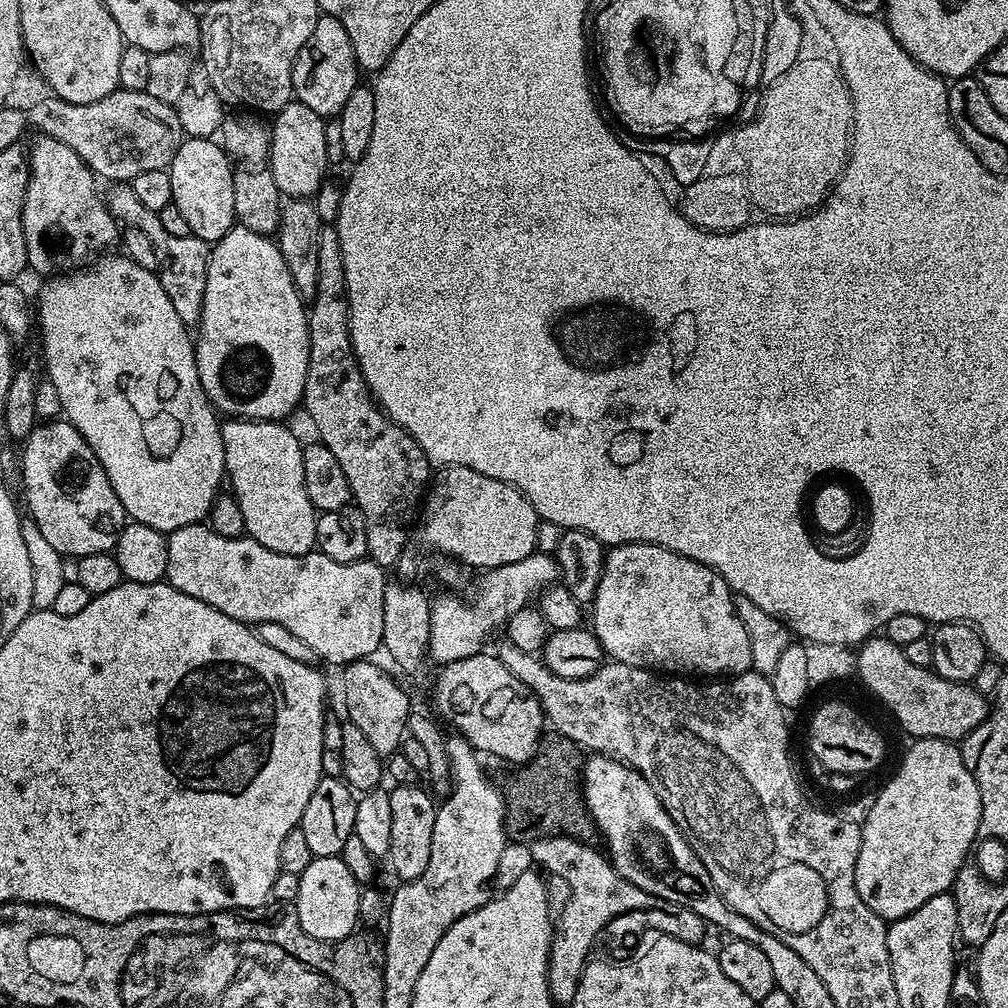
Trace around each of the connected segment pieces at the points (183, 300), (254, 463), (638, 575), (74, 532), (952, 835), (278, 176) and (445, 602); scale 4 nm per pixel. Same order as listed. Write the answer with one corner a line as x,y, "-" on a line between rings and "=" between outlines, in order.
116,182
106,192
108,211
123,222
127,227
137,228
150,242
154,242
154,254
156,255
155,271
162,282
162,290
170,297
178,318
189,326
200,323
200,311
206,294
206,270
208,269
209,241
190,235
186,238
177,238
162,227
160,213
149,210
147,206
134,194
131,183
=
228,418
221,423
220,433
222,434
222,446
224,447
224,471
226,473
227,483
232,483
230,488
231,495
236,497
238,506
242,510
242,522
244,523
244,532
257,540
266,550
274,550
274,554
290,554
291,556
304,556
307,552
316,548
316,507
306,498
306,477
302,474
302,454
304,453
304,444
299,440
290,429
287,423
274,420
241,420
239,418
=
618,544
607,549
604,558
604,569
602,578
598,582
596,597
590,601
592,608
592,624
590,630
598,638
602,646
605,657
609,661
625,664
626,666
638,666
649,669
657,674
671,674
676,678
731,678
740,676
744,672
753,671
751,660
750,637
746,632
746,627
739,620
735,612
735,602
733,591
727,582
718,575
713,568
702,566
682,554
674,554
662,546
653,544
=
63,418
37,423
27,440
23,441
22,457
22,491
24,490
24,500
28,503
27,515
38,526
38,530
42,530
42,534
50,541
50,546
54,546
54,550
58,550
65,558
112,552
125,526
126,513
122,502
118,502
118,494
114,494
114,486
110,486
110,478
106,478
102,462
98,462
94,450
90,450
86,438
78,434
75,426
=
916,738
911,743
912,745
905,750
904,757
901,758
900,765
896,768
896,773
885,782
884,789
877,794
876,801
869,806
868,817
862,820
860,849
854,870
854,886
858,890
858,898
862,898
862,902
866,902
866,906
870,906
870,910
874,910
874,914
880,916
885,922
906,918
906,914
914,914
914,910
918,910
918,906
922,906
922,902
930,902
930,898
948,892
955,885
958,870
963,866
964,861
969,859
971,852
968,851
971,850
972,843
977,843
980,834
982,798
978,794
978,786
974,782
970,770
966,770
966,762
962,762
959,747
951,740
935,740
934,738
925,740
=
289,102
275,113
271,121
272,148
270,171
278,190
288,198
312,198
324,180
324,171
330,168
327,160
325,117
314,114
310,106
=
535,551
521,561
512,562
483,573
480,585
472,600
464,601
460,594
444,594
432,600
432,640
428,644
428,655
440,666
470,658
485,647
488,635
503,625
508,617
518,610
529,607
546,588
553,587
561,579
555,555

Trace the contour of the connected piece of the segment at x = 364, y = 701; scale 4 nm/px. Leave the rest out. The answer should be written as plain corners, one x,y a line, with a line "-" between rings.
371,659
356,660
353,664
343,665
344,672
344,708
348,711
346,717
347,723
358,726
362,730
362,734
366,734
366,738
370,738
370,746
374,746
374,750
378,750
378,754
382,758
391,758
401,751
402,741
406,736
408,727
408,716
414,712
414,706
408,701
408,696
404,693
404,688
387,672
384,668
372,664

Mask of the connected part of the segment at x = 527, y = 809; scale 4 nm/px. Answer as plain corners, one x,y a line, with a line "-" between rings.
559,734
545,735
534,759
517,767
515,772
516,777
509,782
508,788
506,787
504,827
509,841
532,845
536,840
550,838
551,836
569,836
585,842
592,842
597,839
598,829
592,820
592,816
588,813
587,806
584,805
582,749
579,744

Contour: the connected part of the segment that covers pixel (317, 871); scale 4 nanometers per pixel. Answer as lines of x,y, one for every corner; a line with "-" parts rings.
313,856
310,866
300,872
298,898
294,907
298,914
298,922
302,922
302,930
310,934
310,938
319,940
344,940
357,931
356,924
360,919
361,881
346,866
340,856

